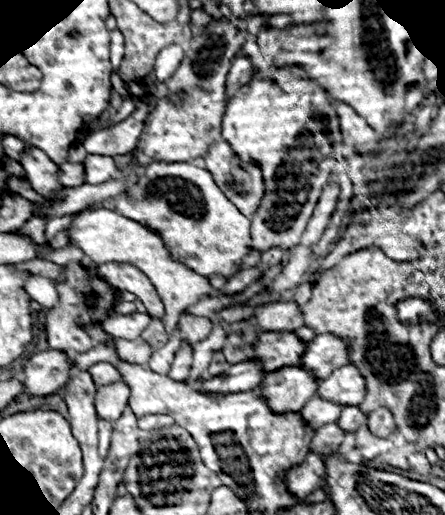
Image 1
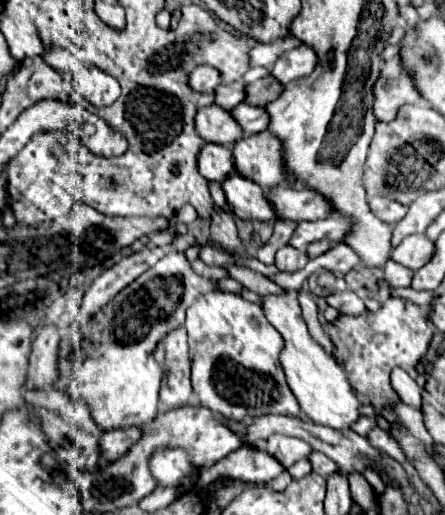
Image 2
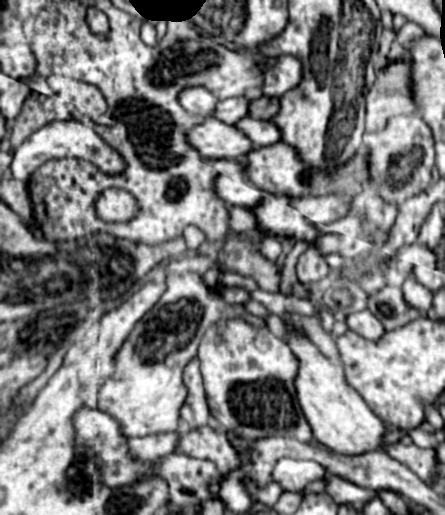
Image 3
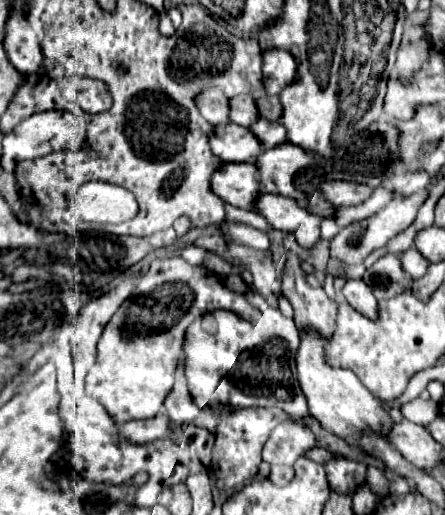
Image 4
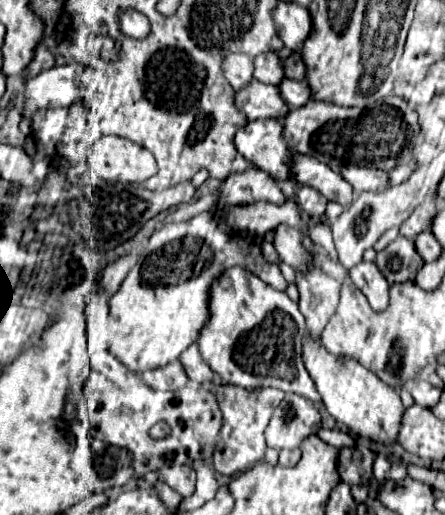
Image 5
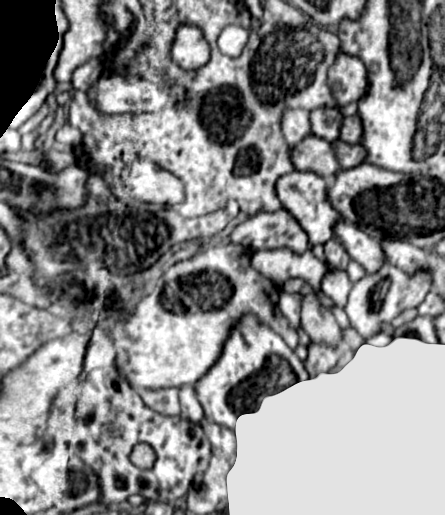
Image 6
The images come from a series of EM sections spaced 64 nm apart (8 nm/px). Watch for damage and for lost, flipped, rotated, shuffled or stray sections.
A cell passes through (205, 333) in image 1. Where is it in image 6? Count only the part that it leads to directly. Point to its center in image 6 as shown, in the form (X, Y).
(337, 257)

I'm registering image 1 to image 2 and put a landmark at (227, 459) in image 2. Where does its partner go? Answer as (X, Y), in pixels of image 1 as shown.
(136, 129)

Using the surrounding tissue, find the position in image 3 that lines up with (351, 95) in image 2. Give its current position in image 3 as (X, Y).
(339, 107)

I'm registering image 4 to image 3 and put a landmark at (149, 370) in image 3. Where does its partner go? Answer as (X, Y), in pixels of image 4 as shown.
(128, 355)

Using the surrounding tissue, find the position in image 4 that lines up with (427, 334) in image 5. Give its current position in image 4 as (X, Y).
(423, 352)

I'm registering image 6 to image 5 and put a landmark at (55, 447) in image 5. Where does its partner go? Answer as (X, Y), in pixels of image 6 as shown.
(35, 452)

